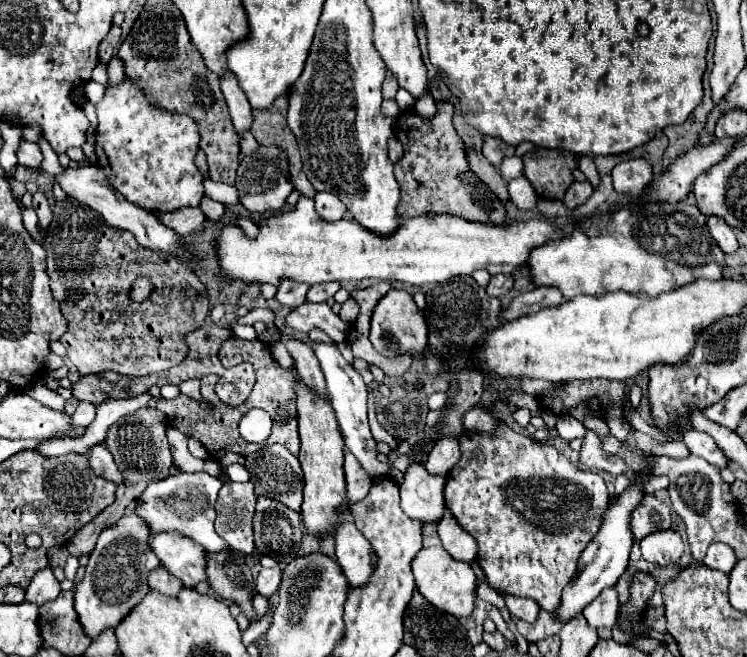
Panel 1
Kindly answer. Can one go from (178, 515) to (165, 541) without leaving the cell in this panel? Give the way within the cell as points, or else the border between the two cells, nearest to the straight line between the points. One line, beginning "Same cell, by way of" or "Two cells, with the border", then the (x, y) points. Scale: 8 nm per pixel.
Two cells, with the border (151, 533), (179, 532), (181, 535), (187, 536), (188, 538), (195, 540), (198, 544), (201, 544), (207, 550), (207, 552)

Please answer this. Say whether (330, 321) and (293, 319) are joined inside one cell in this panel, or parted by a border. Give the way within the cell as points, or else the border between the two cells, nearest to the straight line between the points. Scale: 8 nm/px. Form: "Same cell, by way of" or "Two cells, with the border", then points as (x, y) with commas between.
Same cell, by way of (327, 326), (305, 319)

